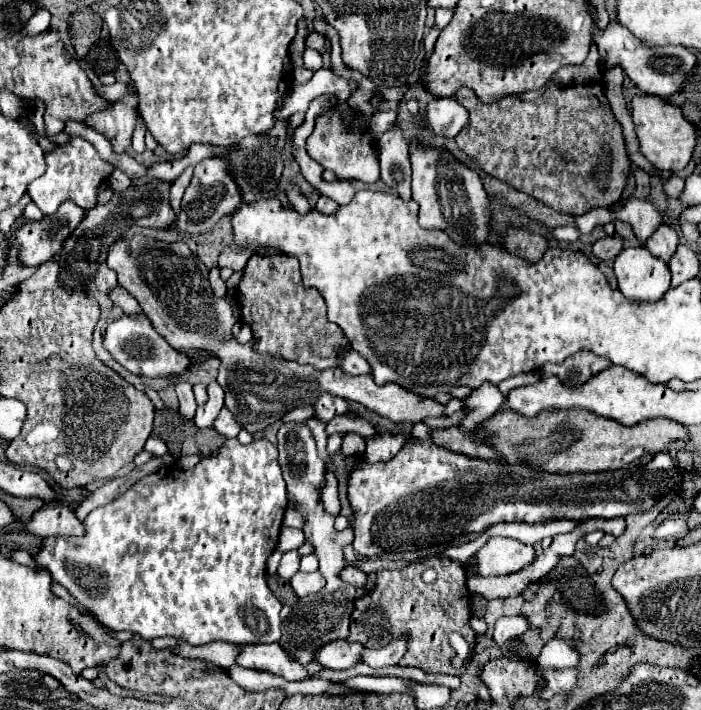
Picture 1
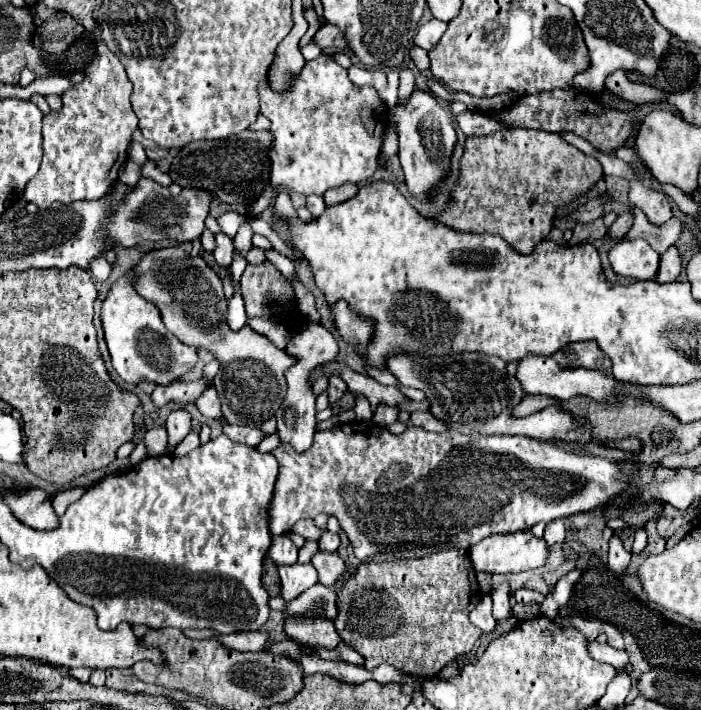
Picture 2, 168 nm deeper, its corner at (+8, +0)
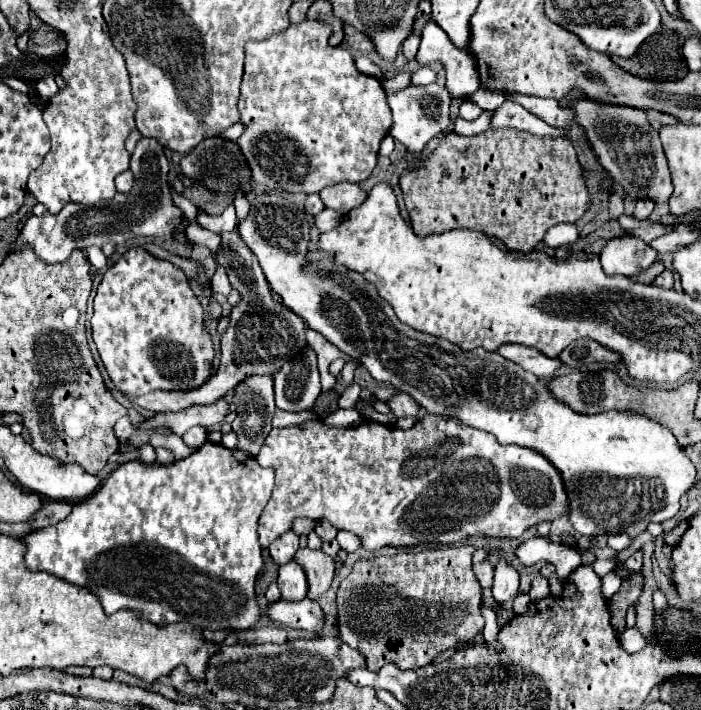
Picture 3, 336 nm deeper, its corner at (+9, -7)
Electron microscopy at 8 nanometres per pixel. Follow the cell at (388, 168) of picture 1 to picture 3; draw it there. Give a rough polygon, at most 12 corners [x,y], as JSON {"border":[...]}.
{"border":[[435,22],[423,28],[417,62],[443,64],[447,90],[479,90],[475,62]]}

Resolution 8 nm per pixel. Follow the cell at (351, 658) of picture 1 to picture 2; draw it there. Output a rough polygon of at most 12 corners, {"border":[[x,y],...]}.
{"border":[[286,617],[300,645],[334,649],[342,641],[326,617]]}

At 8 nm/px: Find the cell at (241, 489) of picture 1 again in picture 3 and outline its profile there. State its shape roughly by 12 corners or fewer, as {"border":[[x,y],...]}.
{"border":[[121,464],[17,540],[107,616],[251,630],[275,470]]}

